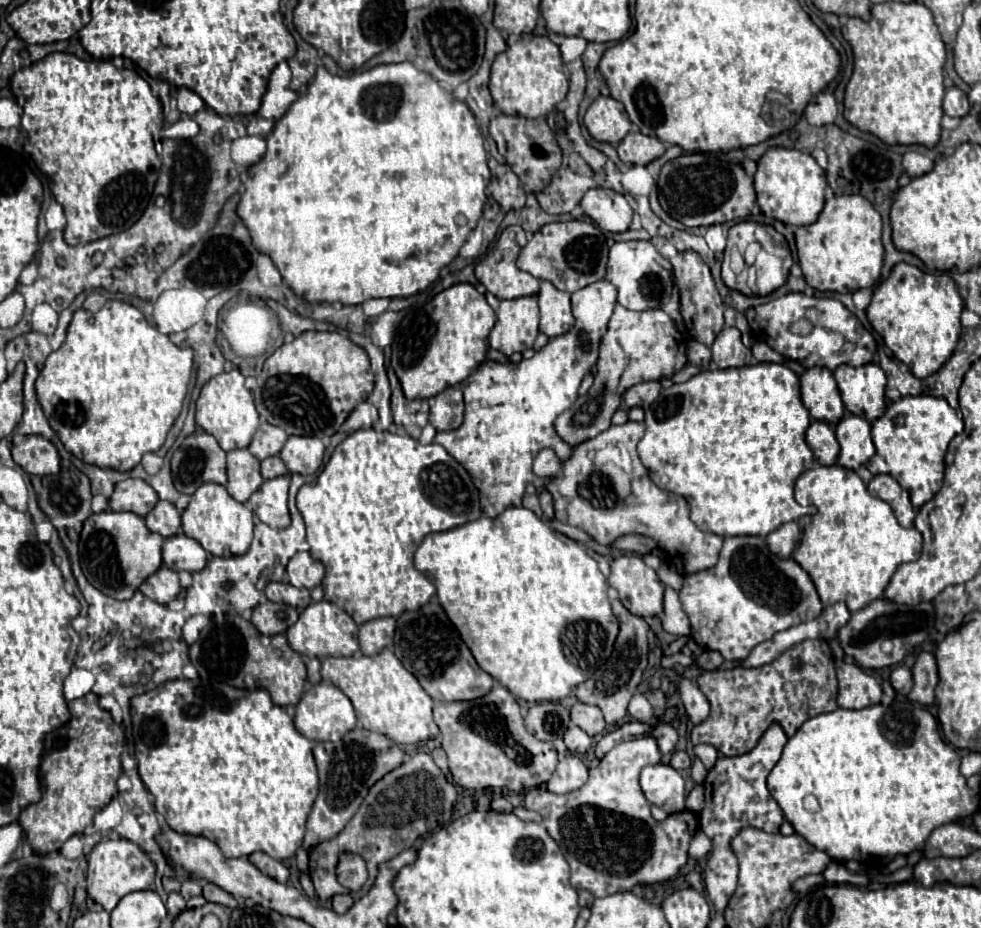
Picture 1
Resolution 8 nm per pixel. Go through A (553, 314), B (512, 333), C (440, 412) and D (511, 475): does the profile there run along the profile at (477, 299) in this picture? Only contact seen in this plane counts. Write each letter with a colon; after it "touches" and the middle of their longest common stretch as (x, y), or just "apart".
A: apart
B: touches (491, 328)
C: touches (444, 390)
D: touches (472, 371)

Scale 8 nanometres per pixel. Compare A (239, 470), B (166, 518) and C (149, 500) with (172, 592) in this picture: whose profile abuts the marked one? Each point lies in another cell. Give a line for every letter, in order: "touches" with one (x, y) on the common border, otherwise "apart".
A: apart
B: apart
C: apart

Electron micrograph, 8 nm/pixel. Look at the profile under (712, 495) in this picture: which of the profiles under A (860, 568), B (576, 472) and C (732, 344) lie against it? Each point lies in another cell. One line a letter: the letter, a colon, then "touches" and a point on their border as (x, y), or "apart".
A: touches (802, 503)
B: touches (670, 490)
C: touches (735, 367)

